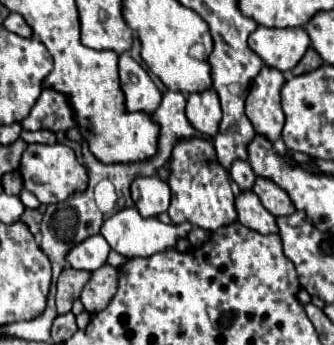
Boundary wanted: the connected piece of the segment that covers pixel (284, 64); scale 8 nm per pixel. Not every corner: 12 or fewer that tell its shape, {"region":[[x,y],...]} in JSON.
{"region":[[258,27],[250,49],[278,71],[298,65],[310,47],[302,27]]}

